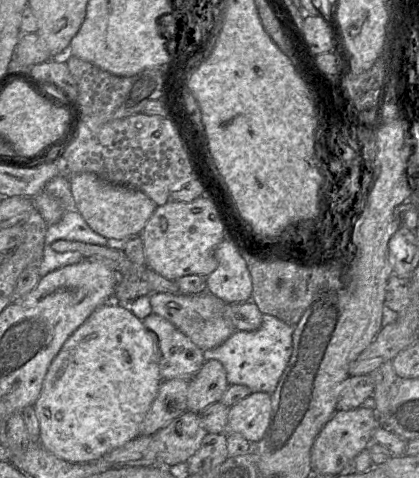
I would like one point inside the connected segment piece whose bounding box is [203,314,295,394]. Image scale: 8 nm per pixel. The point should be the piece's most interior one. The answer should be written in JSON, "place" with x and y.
{"place":[257,359]}

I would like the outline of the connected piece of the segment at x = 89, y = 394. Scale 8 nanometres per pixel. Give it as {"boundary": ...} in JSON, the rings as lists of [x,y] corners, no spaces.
{"boundary":[[[115,301],[101,305],[69,336],[48,368],[40,395],[33,405],[40,425],[39,443],[49,453],[69,462],[97,461],[104,454],[139,436],[140,424],[156,398],[162,381],[159,368],[159,350],[153,333],[144,326],[141,319],[132,313],[128,305]]]}

